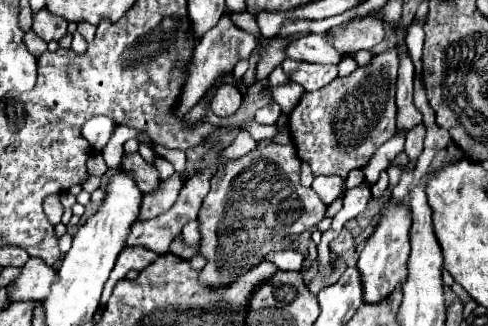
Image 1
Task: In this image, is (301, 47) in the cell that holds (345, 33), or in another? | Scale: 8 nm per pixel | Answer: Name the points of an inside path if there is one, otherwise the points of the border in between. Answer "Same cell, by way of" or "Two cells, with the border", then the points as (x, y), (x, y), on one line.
Two cells, with the border (324, 35), (325, 39), (327, 40), (327, 43), (330, 44), (330, 46), (333, 46), (339, 53), (341, 53), (343, 57)

